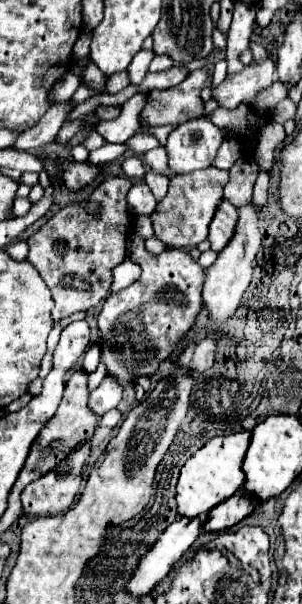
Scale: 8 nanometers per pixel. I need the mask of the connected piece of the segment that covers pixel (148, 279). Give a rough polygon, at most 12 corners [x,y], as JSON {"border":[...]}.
{"border":[[187,250],[141,266],[97,316],[121,384],[153,376],[201,312],[205,270]]}

